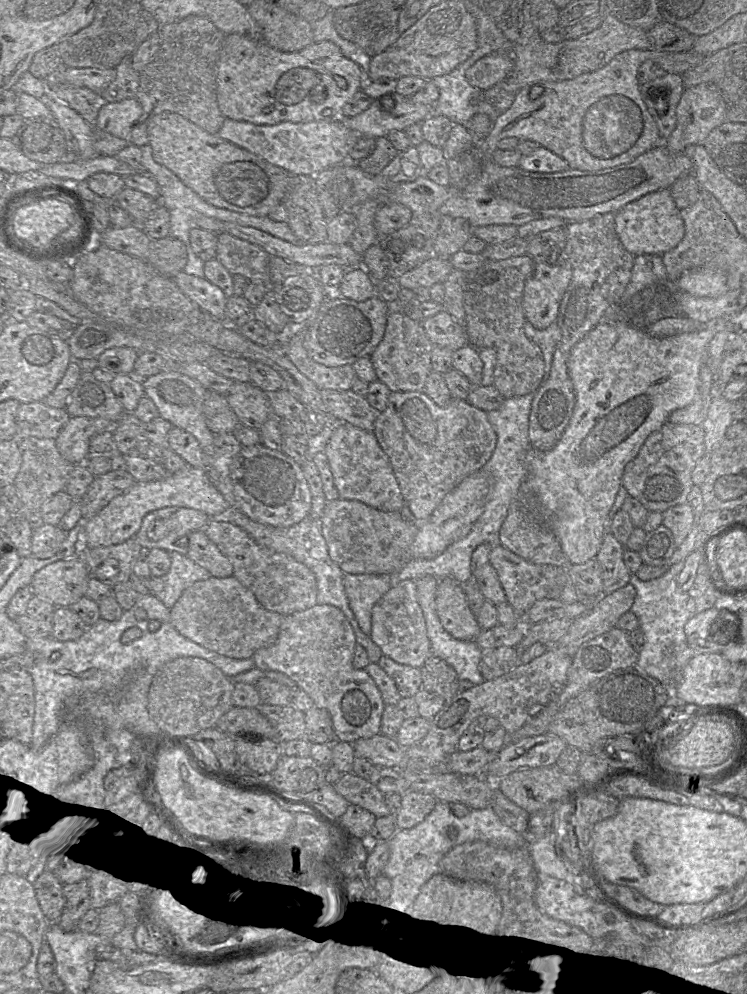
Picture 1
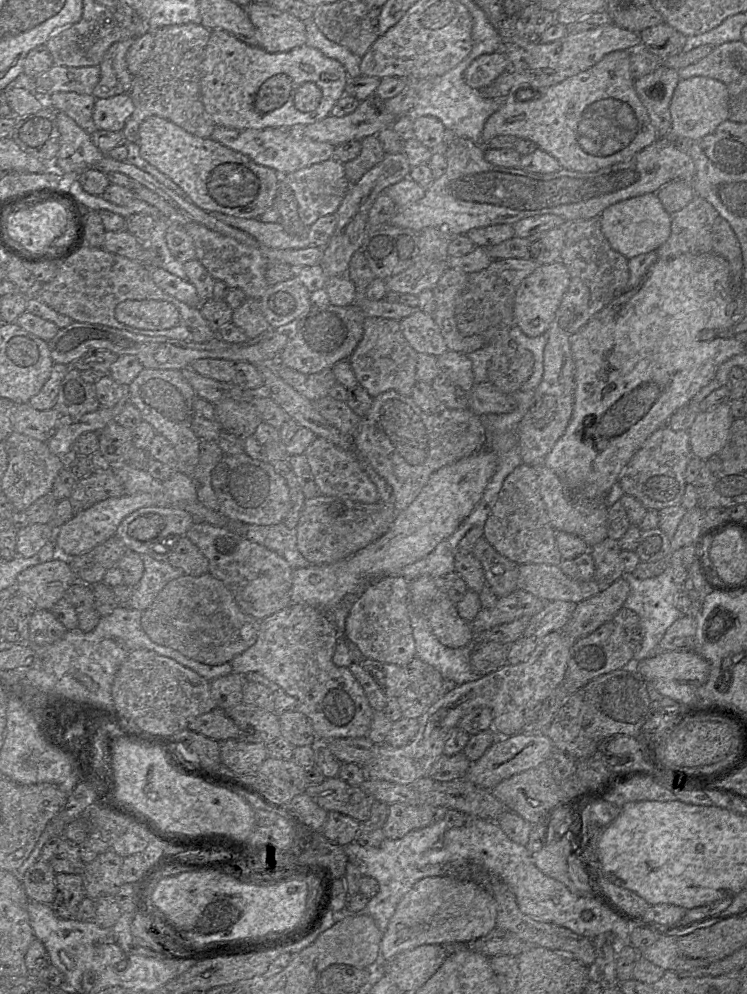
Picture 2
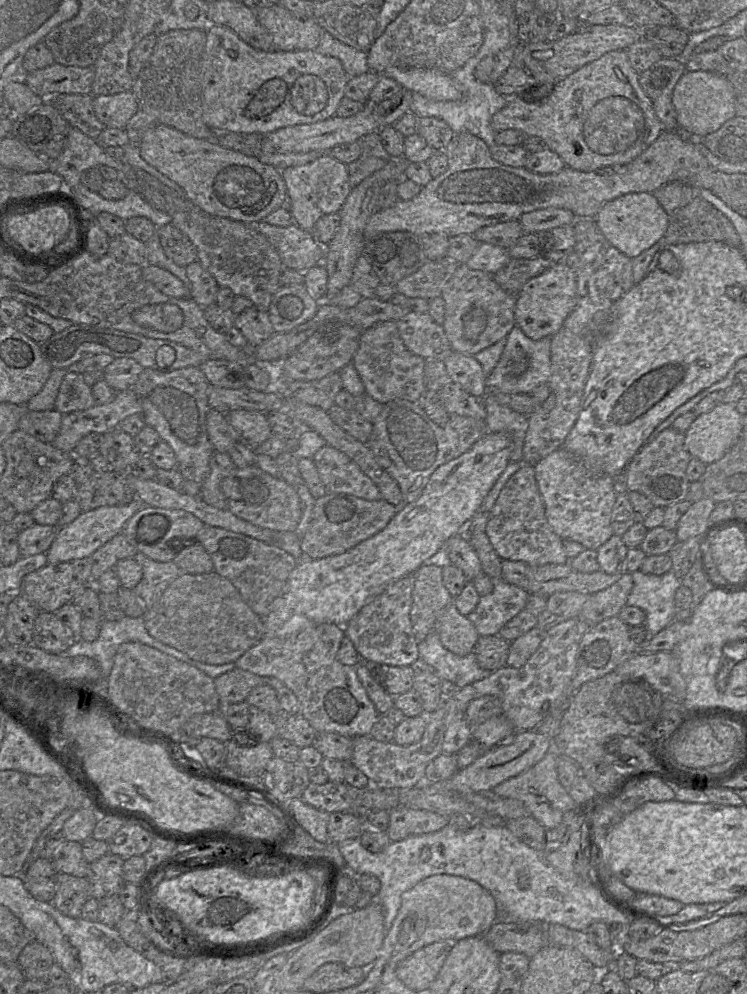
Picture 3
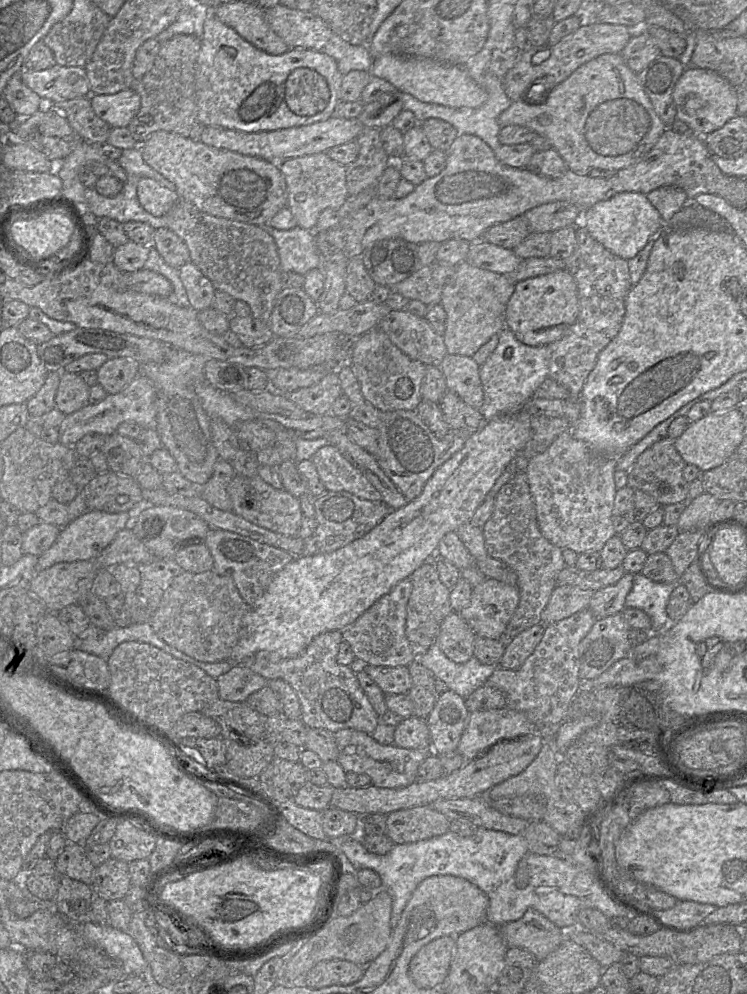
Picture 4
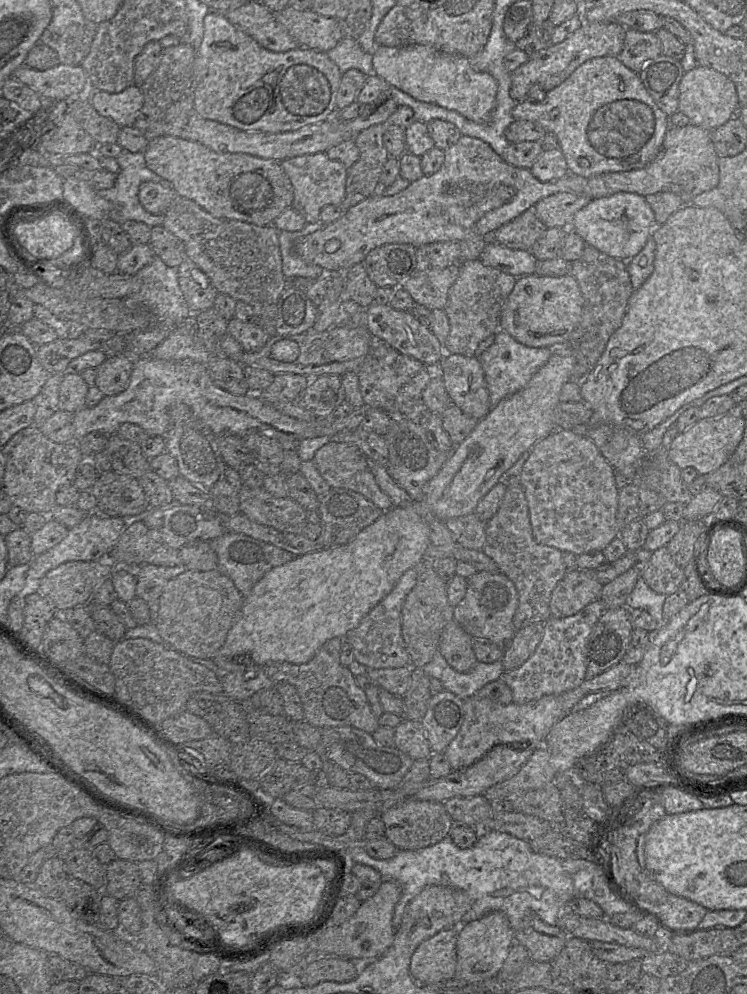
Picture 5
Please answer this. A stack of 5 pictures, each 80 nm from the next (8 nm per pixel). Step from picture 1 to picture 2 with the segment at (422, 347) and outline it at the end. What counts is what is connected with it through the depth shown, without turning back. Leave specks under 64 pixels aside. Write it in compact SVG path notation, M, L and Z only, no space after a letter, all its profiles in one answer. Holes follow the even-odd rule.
M368 317L364 322L363 337L348 359L358 384L375 398L379 394L394 390L404 396L411 396L417 382L417 352L404 338L396 320L382 317Z

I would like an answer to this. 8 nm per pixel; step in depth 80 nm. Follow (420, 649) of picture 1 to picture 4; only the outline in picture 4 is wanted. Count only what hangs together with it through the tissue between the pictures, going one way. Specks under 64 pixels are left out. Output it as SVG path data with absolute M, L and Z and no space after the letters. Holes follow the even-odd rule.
M410 578L399 582L388 594L382 596L367 609L353 624L341 631L344 641L352 648L356 661L372 666L409 666L415 658L406 637L406 608L412 583Z

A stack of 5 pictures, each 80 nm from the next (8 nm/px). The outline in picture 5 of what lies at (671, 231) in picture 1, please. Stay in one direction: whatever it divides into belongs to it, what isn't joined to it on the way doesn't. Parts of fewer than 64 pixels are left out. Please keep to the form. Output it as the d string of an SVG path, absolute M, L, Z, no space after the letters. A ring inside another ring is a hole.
M629 192L591 200L575 214L570 224L586 245L622 261L631 260L643 249L655 227L655 215L645 197Z

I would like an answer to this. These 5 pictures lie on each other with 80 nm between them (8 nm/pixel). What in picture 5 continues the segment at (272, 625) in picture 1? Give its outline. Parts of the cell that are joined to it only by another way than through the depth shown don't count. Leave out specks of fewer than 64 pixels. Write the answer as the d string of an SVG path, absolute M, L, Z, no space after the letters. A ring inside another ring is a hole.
M186 570L164 587L155 624L162 638L182 655L213 659L237 621L243 600L231 578L219 570Z

